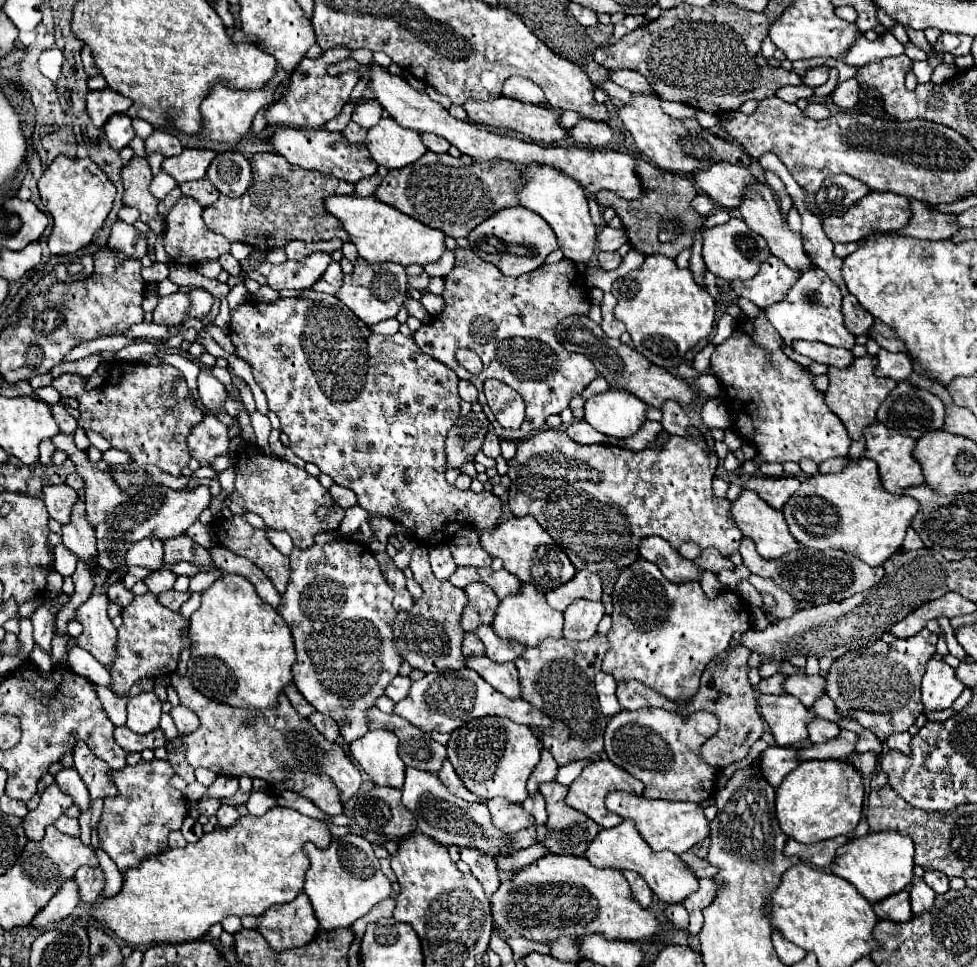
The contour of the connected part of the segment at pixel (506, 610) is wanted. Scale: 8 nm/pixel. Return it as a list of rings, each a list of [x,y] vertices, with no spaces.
[[[521,583],[519,591],[515,595],[499,599],[499,605],[495,609],[495,617],[491,621],[491,627],[497,635],[503,639],[517,639],[523,645],[537,645],[543,637],[561,637],[561,625],[563,625],[563,613],[555,611],[545,603],[545,595],[539,593],[531,583]]]

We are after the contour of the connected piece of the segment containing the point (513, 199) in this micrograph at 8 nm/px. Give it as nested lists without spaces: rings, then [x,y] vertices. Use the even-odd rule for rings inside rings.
[[[427,151],[415,163],[401,169],[391,169],[375,191],[375,197],[421,221],[423,225],[459,239],[467,237],[479,223],[483,223],[497,211],[505,207],[517,207],[521,183],[521,171],[513,163],[501,161],[463,165],[461,159],[455,159],[447,153],[437,155]],[[511,183],[515,183],[515,187]]]

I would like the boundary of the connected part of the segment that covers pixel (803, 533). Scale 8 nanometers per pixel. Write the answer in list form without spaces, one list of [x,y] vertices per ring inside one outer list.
[[[855,459],[839,473],[811,475],[783,505],[783,517],[789,533],[807,547],[817,551],[841,549],[855,555],[869,567],[883,565],[901,549],[905,531],[917,513],[917,503],[905,495],[889,495],[879,481],[877,463],[871,459]]]

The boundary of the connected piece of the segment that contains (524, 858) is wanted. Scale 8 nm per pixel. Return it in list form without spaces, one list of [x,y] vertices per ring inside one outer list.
[[[537,843],[533,847],[527,847],[523,851],[513,851],[509,855],[499,855],[497,857],[497,871],[499,873],[507,873],[507,871],[513,871],[513,869],[519,869],[519,867],[527,867],[529,863],[533,863],[533,859],[537,859],[539,855],[545,855],[547,849]]]

